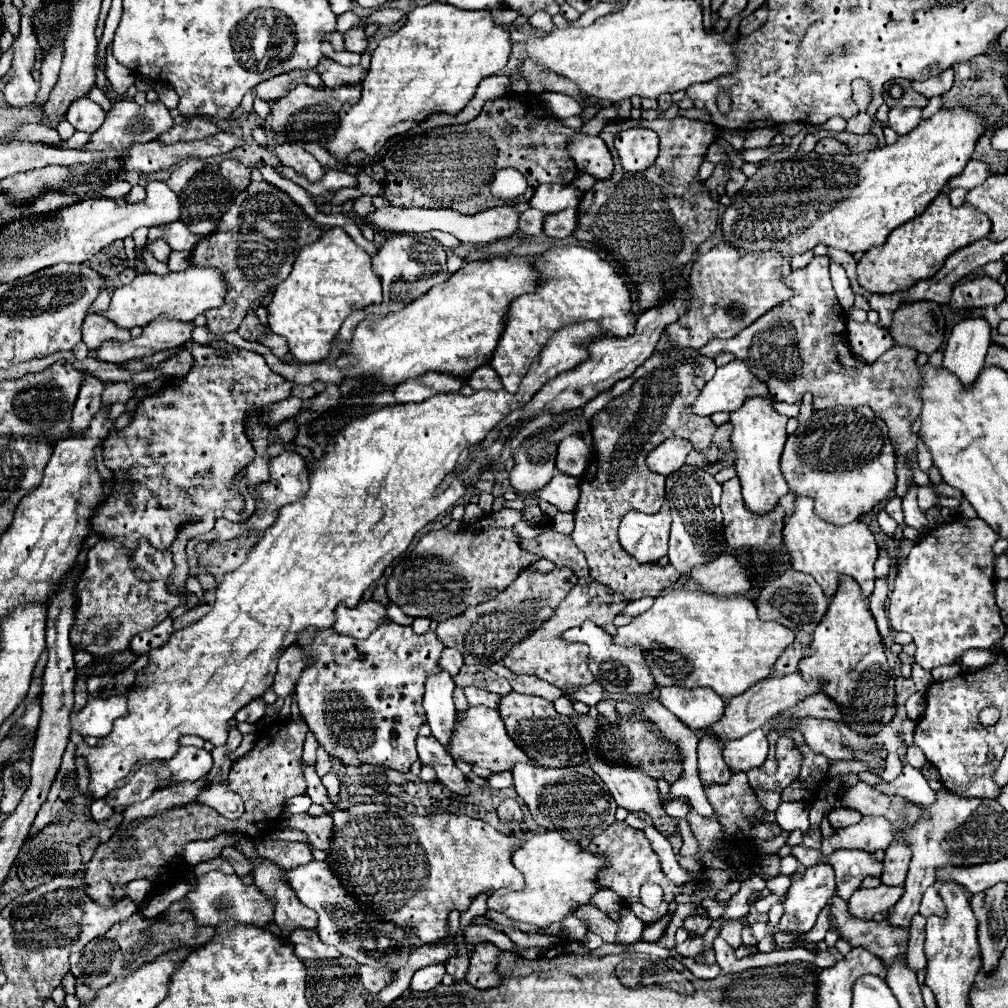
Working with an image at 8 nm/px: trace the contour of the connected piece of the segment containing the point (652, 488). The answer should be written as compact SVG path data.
M664 364L664 368L656 368L648 376L636 380L636 384L632 384L628 394L618 396L608 408L604 408L602 412L598 412L590 420L596 450L594 450L594 458L592 458L588 470L580 478L580 502L578 502L576 518L574 518L576 528L570 536L572 536L574 544L578 546L578 550L584 552L592 578L606 584L614 592L620 592L628 600L638 600L644 596L654 598L660 592L672 588L680 580L680 572L676 568L672 568L670 564L666 564L666 566L658 566L654 562L652 564L640 564L638 560L628 556L628 552L624 552L624 548L618 542L618 524L626 512L646 508L646 512L652 514L652 512L658 512L662 502L664 502L664 476L648 470L648 466L644 462L648 452L652 448L656 448L656 444L664 442L664 438L678 436L678 438L690 440L696 450L704 452L706 462L718 462L724 458L722 450L712 448L712 436L716 432L714 422L708 416L696 416L690 412L690 406L692 406L696 392L698 392L698 388L694 386L694 364L682 364L682 366Z

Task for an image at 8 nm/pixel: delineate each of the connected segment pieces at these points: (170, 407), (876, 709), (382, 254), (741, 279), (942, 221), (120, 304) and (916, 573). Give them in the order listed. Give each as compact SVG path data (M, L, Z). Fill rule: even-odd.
M188 340L184 348L194 356L192 370L182 378L174 378L168 386L162 386L162 392L144 398L130 424L122 430L112 430L104 440L104 464L114 472L116 480L126 478L130 482L136 492L132 494L136 506L116 506L116 496L110 496L92 516L92 530L102 536L118 538L126 544L126 548L134 548L136 540L142 536L156 548L170 548L174 532L182 522L200 518L210 510L222 510L224 502L236 496L236 492L228 490L228 482L256 456L244 434L248 412L290 396L292 382L274 374L256 352L234 350L228 354L228 360L220 360L218 350L212 346Z
M840 576L838 590L832 596L826 614L822 616L820 624L814 630L812 644L810 644L810 656L800 660L798 670L802 676L808 678L824 678L824 692L834 698L840 708L844 708L844 722L848 722L856 732L860 734L876 734L884 724L890 722L892 710L886 710L888 706L894 704L894 670L890 672L886 668L886 656L884 656L884 646L882 638L876 628L876 620L870 614L868 602L862 596L860 584L850 578L850 576Z
M430 234L424 236L392 236L380 248L378 254L372 258L372 268L378 274L384 290L384 300L380 304L368 306L368 314L390 314L396 310L406 308L416 298L424 296L436 284L444 284L450 274L446 270L446 250L438 240Z
M720 242L720 244L712 246L708 252L696 252L694 260L688 268L688 278L686 278L686 282L688 282L688 310L686 310L688 324L666 328L668 342L678 350L686 350L686 348L698 350L712 338L734 338L740 330L744 330L746 326L756 322L764 312L768 312L770 308L774 308L776 304L784 302L792 296L792 290L782 282L782 276L788 272L790 272L790 264L778 250L744 252L742 248L736 248L728 242ZM732 306L742 308L742 310L738 310L740 314L724 316L726 310Z
M940 194L932 204L914 220L898 226L882 246L876 246L864 254L858 262L858 284L868 292L894 294L912 288L920 280L932 278L956 250L986 238L992 230L992 222L986 214L972 206L950 206L948 194Z
M188 268L184 272L170 272L166 276L146 272L138 274L130 284L116 288L108 310L100 312L100 316L126 330L134 326L146 326L160 316L192 322L198 314L206 312L208 308L220 306L224 292L226 284L216 268Z
M956 516L952 522L946 522L938 528L932 528L928 534L914 544L904 564L900 564L894 578L894 590L890 594L888 618L892 630L908 632L916 644L916 664L924 670L934 670L944 664L956 664L966 650L990 650L998 640L1004 638L1006 626L1000 618L996 598L994 598L994 562L996 554L992 552L998 534L980 518Z

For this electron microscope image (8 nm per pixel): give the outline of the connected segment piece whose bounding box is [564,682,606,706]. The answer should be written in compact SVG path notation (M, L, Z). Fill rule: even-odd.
M592 682L588 686L580 686L580 688L564 688L566 694L570 694L574 700L586 702L588 706L596 706L600 700L604 700L604 688L598 682Z

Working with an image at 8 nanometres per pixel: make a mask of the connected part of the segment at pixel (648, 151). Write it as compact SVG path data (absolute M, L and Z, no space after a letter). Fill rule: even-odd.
M628 128L614 139L622 168L629 173L644 172L658 156L658 136L648 128Z

